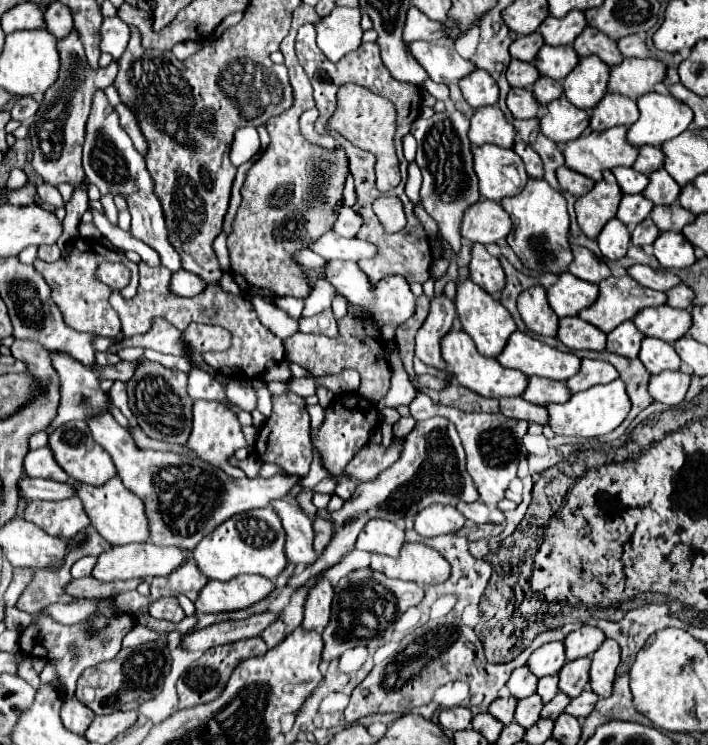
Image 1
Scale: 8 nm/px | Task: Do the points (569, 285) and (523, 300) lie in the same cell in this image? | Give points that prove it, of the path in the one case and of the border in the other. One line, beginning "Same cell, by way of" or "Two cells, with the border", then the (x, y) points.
Two cells, with the border (547, 289), (547, 296), (549, 299), (550, 307), (552, 307), (555, 314), (559, 315), (559, 318)

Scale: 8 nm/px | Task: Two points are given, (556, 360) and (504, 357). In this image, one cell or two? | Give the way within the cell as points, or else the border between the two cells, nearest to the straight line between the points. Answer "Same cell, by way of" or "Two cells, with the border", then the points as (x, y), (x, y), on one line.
Same cell, by way of (511, 358)

